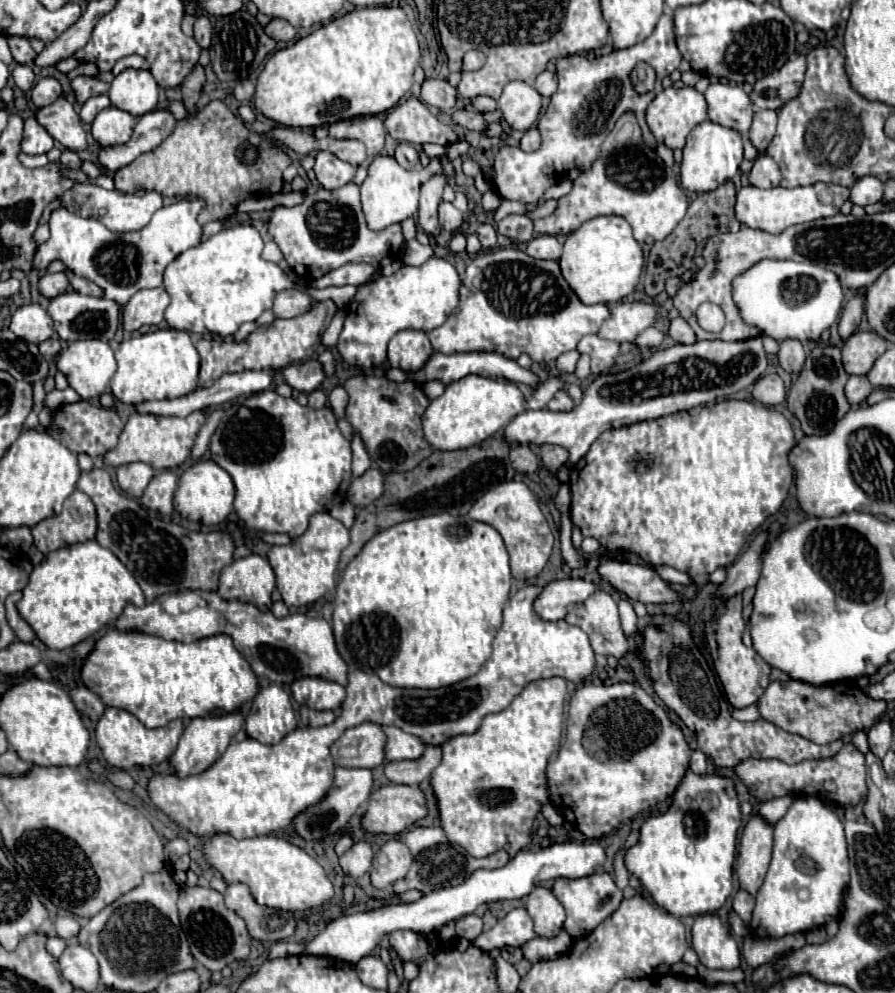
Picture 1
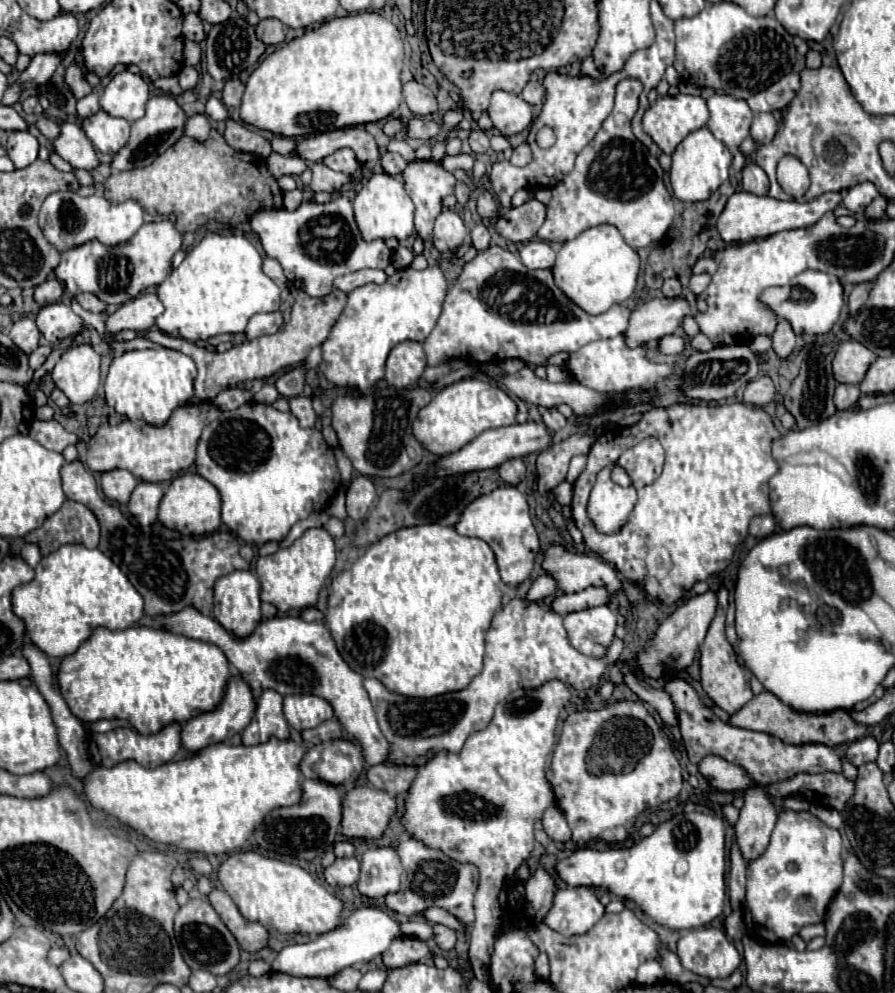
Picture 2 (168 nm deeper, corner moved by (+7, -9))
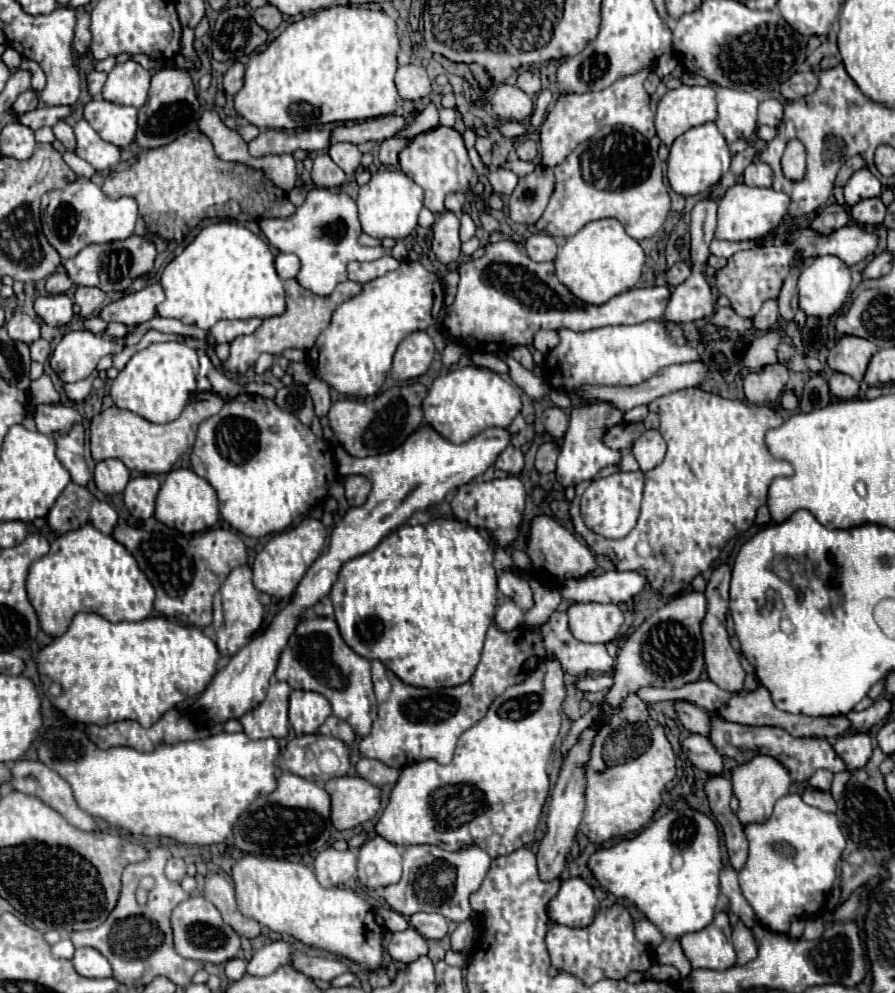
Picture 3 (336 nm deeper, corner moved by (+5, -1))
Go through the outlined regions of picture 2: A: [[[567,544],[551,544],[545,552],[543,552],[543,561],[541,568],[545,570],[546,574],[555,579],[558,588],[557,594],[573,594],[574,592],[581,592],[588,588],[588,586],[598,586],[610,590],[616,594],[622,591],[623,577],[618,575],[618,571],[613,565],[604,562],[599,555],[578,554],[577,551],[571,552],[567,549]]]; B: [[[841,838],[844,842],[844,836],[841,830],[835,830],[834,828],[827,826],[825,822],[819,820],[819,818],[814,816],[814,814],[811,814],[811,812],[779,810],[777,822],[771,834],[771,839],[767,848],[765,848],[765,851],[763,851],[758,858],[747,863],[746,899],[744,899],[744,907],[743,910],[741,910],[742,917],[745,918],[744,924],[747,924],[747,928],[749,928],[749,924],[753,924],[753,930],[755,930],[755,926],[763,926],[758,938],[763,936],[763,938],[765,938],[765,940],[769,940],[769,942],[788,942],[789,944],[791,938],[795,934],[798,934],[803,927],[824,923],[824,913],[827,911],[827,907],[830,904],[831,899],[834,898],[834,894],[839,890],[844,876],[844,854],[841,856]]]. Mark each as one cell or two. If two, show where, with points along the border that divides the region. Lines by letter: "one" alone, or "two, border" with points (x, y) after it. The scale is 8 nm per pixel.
A: one
B: one

